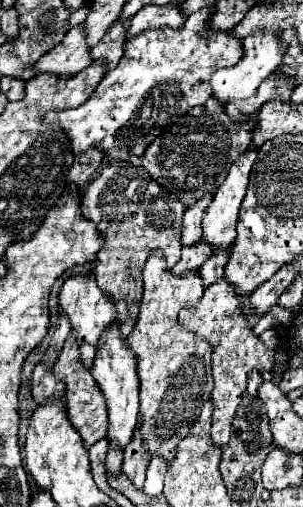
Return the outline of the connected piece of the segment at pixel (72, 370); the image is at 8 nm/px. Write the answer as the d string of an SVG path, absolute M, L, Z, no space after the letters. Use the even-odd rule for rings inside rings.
M67 336L65 346L53 366L53 374L65 382L65 412L69 422L73 424L73 428L81 434L83 438L83 446L91 448L97 440L105 438L107 434L107 406L103 404L103 394L97 390L99 386L95 384L91 372L87 372L87 368L83 368L79 364L79 354L75 352L75 336Z

